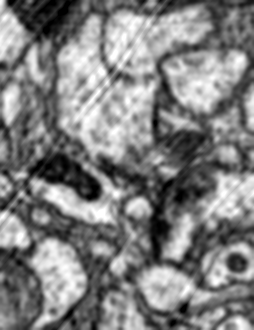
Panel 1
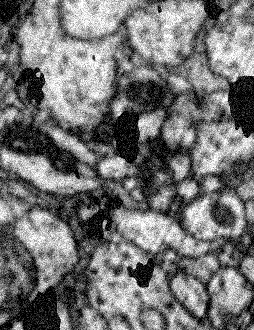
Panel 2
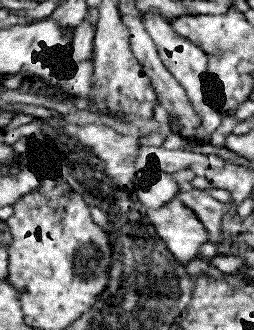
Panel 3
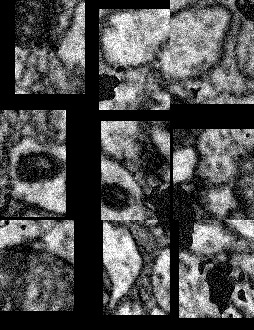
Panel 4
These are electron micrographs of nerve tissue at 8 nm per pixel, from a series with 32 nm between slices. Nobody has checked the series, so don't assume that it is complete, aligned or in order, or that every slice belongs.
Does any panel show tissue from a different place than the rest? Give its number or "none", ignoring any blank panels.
3

